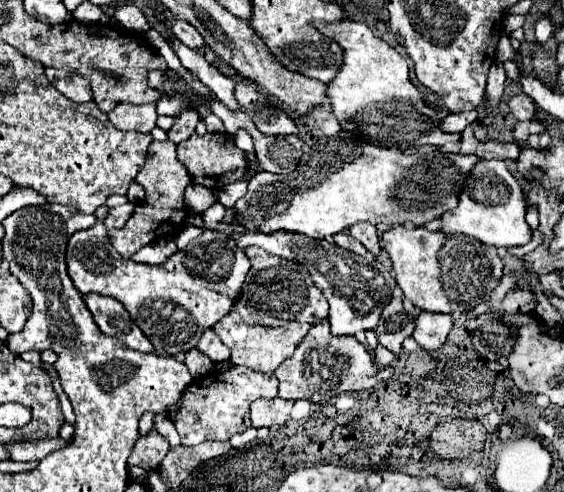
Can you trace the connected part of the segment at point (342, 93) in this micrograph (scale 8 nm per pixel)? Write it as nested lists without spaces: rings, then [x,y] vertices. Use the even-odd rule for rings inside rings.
[[[349,19],[339,23],[317,21],[315,27],[345,49],[343,65],[327,89],[333,113],[343,129],[359,133],[377,145],[397,149],[415,147],[423,135],[439,131],[441,119],[437,111],[423,101],[419,89],[411,83],[409,63],[395,47],[375,37],[365,23]]]

